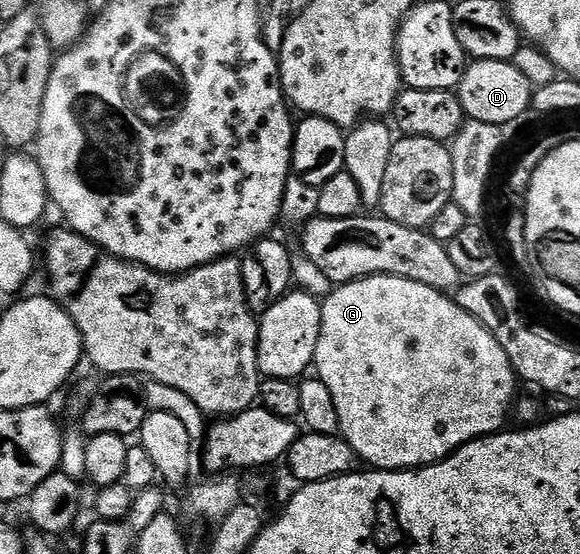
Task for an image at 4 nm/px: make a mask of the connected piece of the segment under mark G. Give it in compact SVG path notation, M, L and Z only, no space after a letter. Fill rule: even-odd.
M365 276L361 280L353 280L349 284L338 284L332 289L321 305L321 333L315 361L315 372L325 383L335 400L335 414L339 414L340 435L351 446L354 457L358 461L366 460L373 470L395 472L407 468L424 468L426 464L435 464L446 456L456 452L467 442L480 440L482 436L491 436L494 432L506 427L505 419L511 416L511 405L514 403L513 384L515 373L507 358L505 348L495 342L493 335L487 331L471 314L467 314L446 293L437 292L431 286L423 286L419 282L411 282L398 276ZM433 356L453 356L453 368L457 371L457 385L453 388L453 412L445 408L445 380L441 376L433 376Z

